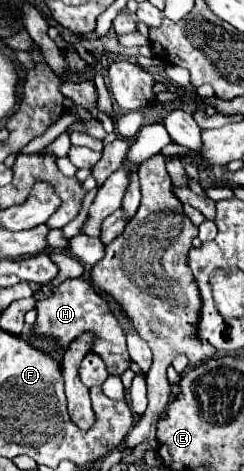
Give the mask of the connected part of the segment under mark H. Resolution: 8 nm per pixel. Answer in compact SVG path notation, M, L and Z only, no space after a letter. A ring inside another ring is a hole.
M78 277L78 279L66 279L62 281L54 295L48 297L46 301L40 301L36 305L38 309L38 321L36 327L32 329L32 333L48 339L54 337L58 341L58 345L64 349L70 341L74 341L80 333L94 333L94 353L98 353L110 375L122 375L128 369L130 357L128 357L128 349L126 349L126 335L118 323L118 319L110 313L108 303L92 289L90 281Z

